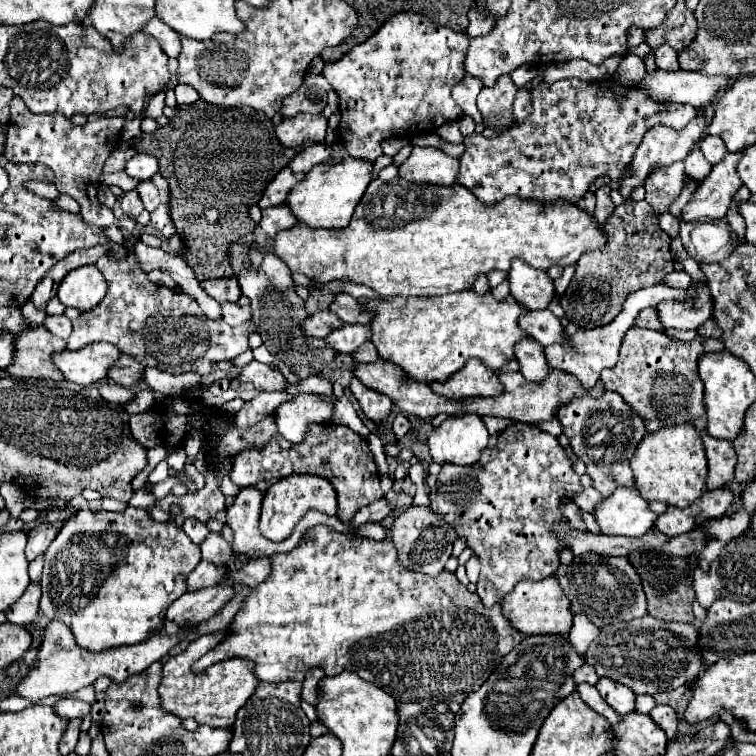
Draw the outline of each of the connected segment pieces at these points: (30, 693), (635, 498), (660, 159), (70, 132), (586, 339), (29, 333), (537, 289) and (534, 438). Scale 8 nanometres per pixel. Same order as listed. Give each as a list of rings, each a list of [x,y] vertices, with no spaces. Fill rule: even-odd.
[[[50,620],[46,630],[44,630],[44,642],[42,642],[40,652],[38,652],[38,664],[18,684],[16,692],[20,696],[36,702],[36,700],[42,700],[42,698],[52,696],[52,694],[72,694],[72,692],[76,692],[84,686],[90,686],[100,676],[108,676],[114,682],[122,682],[126,678],[130,678],[132,674],[138,674],[142,670],[146,670],[146,666],[150,666],[152,662],[162,660],[170,652],[170,648],[174,648],[182,640],[182,636],[190,630],[192,628],[182,628],[174,636],[154,634],[146,642],[138,642],[138,644],[132,644],[132,646],[110,648],[110,650],[104,650],[104,652],[90,652],[90,650],[82,650],[76,644],[74,634],[66,624]]]
[[[618,486],[608,498],[604,498],[602,506],[598,506],[592,516],[602,534],[628,538],[646,534],[658,518],[658,514],[648,508],[648,502],[638,494],[636,488],[624,486]]]
[[[698,108],[696,118],[690,120],[682,130],[674,130],[674,128],[670,128],[670,126],[652,126],[652,130],[648,130],[648,134],[644,136],[640,148],[638,148],[636,154],[634,154],[632,172],[630,172],[628,178],[624,178],[622,188],[620,188],[620,194],[622,194],[624,198],[628,198],[630,192],[632,192],[636,186],[644,184],[644,180],[646,180],[648,174],[652,172],[654,164],[668,166],[668,164],[672,164],[672,162],[676,162],[676,160],[684,160],[684,158],[690,154],[690,150],[698,144],[698,140],[702,138],[704,130],[706,130],[706,112],[704,112],[704,108]]]
[[[14,96],[10,102],[10,122],[6,130],[4,156],[10,162],[36,164],[42,162],[54,172],[54,184],[62,194],[72,196],[80,202],[80,216],[88,226],[110,226],[116,224],[116,218],[110,208],[102,206],[96,198],[98,192],[98,176],[110,152],[120,142],[120,130],[124,126],[124,118],[98,118],[84,126],[76,126],[70,120],[46,120],[42,114],[30,112],[22,98]]]
[[[654,284],[654,286],[642,288],[634,294],[630,294],[624,302],[622,312],[618,314],[618,318],[614,318],[614,322],[610,322],[602,328],[592,328],[592,330],[578,328],[576,334],[568,338],[568,344],[550,344],[550,346],[546,346],[544,352],[546,352],[546,358],[548,358],[548,366],[564,370],[568,374],[574,374],[586,388],[594,386],[600,378],[600,372],[604,368],[612,368],[618,362],[618,350],[620,350],[620,344],[622,344],[622,338],[634,326],[634,320],[640,314],[640,310],[644,310],[648,306],[656,306],[662,300],[678,300],[678,298],[686,300],[686,290],[668,288],[664,284]]]
[[[6,308],[4,312],[8,312],[4,326],[18,336],[14,362],[6,372],[12,374],[12,378],[64,380],[62,372],[52,362],[52,354],[66,350],[66,342],[62,338],[54,338],[54,334],[50,334],[44,326],[26,328],[20,310]]]
[[[520,258],[512,262],[508,280],[510,280],[510,294],[526,310],[544,310],[554,298],[552,278],[546,272],[528,266]]]
[[[512,424],[498,436],[496,448],[482,450],[482,458],[474,466],[442,466],[436,488],[430,492],[432,510],[440,514],[458,534],[466,540],[466,546],[480,558],[482,572],[476,594],[484,606],[500,604],[500,600],[512,592],[522,580],[544,580],[558,568],[558,550],[562,542],[552,534],[552,522],[562,518],[560,504],[572,500],[582,492],[580,478],[574,474],[570,460],[564,456],[564,448],[550,434],[540,432],[532,424]]]

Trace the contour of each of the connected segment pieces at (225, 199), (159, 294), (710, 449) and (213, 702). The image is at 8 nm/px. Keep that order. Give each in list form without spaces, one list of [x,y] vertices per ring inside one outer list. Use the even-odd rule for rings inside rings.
[[[194,102],[190,106],[178,106],[178,114],[170,118],[170,122],[156,132],[140,134],[138,138],[128,142],[136,152],[146,152],[158,158],[160,174],[170,184],[170,214],[176,226],[178,236],[186,244],[184,260],[194,270],[196,278],[230,278],[234,270],[228,262],[228,248],[240,236],[254,232],[256,224],[248,216],[248,206],[258,204],[266,186],[274,180],[274,176],[288,166],[290,158],[294,158],[302,148],[292,150],[284,148],[276,134],[272,120],[252,108],[222,108],[208,102]]]
[[[128,254],[124,260],[100,258],[96,268],[108,282],[108,294],[96,308],[82,312],[72,322],[74,330],[68,338],[68,350],[80,350],[92,342],[110,342],[144,366],[160,366],[160,370],[174,376],[184,372],[200,372],[206,376],[216,362],[246,352],[250,334],[258,332],[258,326],[252,320],[236,328],[222,320],[210,320],[188,294],[178,294],[166,286],[152,284],[148,274],[140,268],[136,254]]]
[[[702,432],[700,436],[708,460],[708,478],[706,478],[708,490],[730,484],[734,480],[734,466],[736,466],[736,454],[732,442],[714,438],[706,432]]]
[[[214,632],[214,634],[204,634],[190,642],[184,652],[178,656],[170,656],[168,662],[164,664],[164,676],[160,682],[160,700],[162,700],[162,710],[178,716],[178,718],[194,718],[198,724],[208,724],[212,728],[228,728],[236,720],[236,712],[246,704],[246,700],[252,696],[254,688],[258,686],[258,678],[254,676],[252,668],[254,664],[242,658],[230,658],[224,662],[218,662],[210,666],[208,670],[200,674],[192,674],[190,666],[204,656],[210,648],[214,648],[218,642],[226,638],[224,632]]]

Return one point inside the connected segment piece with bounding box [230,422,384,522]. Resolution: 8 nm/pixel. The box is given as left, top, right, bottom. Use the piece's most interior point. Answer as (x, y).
(334, 452)

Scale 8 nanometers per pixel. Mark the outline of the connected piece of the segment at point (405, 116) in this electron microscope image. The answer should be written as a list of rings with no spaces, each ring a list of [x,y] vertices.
[[[394,14],[394,18],[390,18],[390,22],[386,22],[386,26],[382,26],[382,30],[370,36],[364,44],[354,46],[338,62],[326,64],[322,76],[340,96],[342,120],[338,134],[350,156],[376,160],[382,154],[382,140],[404,134],[410,128],[416,128],[416,132],[432,132],[444,122],[460,118],[462,110],[452,100],[450,92],[454,84],[466,76],[464,56],[468,50],[468,40],[470,38],[466,32],[458,34],[454,30],[446,30],[444,26],[432,24],[430,18],[422,18],[420,14]]]

